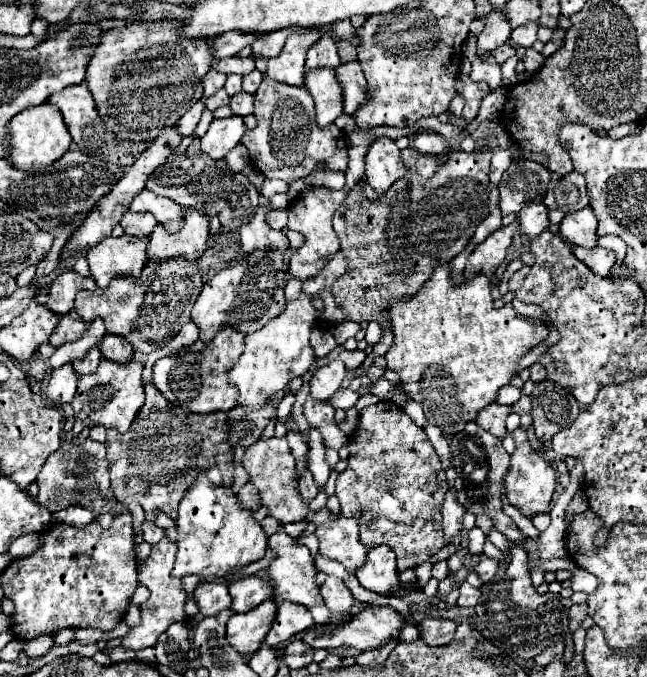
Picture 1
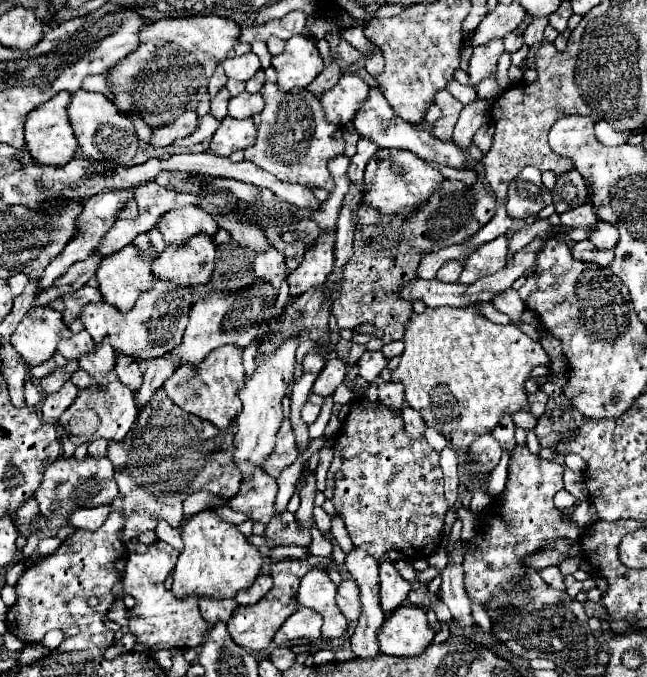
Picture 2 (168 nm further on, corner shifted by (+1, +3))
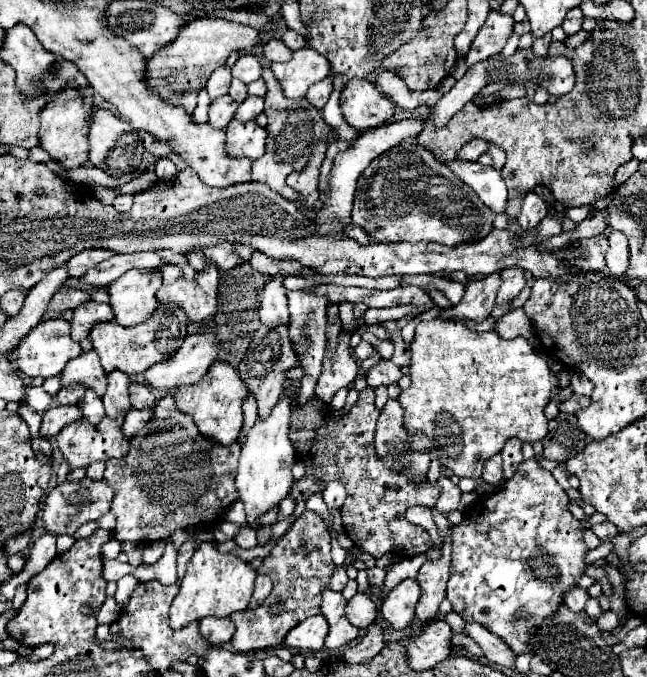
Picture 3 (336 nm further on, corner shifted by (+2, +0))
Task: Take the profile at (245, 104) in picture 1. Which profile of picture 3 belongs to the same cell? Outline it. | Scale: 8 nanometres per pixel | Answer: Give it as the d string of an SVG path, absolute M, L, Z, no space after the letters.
M247 96L239 104L239 108L235 112L235 120L239 120L239 122L255 120L261 112L263 112L263 98L259 98L259 96Z

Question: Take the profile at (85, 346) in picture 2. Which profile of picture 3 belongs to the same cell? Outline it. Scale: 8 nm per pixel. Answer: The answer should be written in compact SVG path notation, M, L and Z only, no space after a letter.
M95 350L81 352L79 358L73 358L71 362L67 362L63 370L63 386L73 382L81 382L83 386L93 388L97 396L103 396L107 388L107 376L99 364L99 356L95 354Z

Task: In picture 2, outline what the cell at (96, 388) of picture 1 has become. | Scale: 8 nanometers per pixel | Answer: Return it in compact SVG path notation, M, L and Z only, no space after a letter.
M114 373L108 375L108 379L108 387L90 387L88 391L80 391L72 407L68 407L68 411L64 411L64 415L58 419L58 423L66 429L66 435L74 445L90 445L94 439L122 441L126 433L132 429L138 417L134 393L128 391L128 387L124 387Z

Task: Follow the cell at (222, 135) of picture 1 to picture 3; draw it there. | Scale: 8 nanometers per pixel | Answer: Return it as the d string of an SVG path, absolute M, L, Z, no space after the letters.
M231 120L227 130L227 140L225 140L225 150L227 154L235 156L245 156L249 160L257 160L259 156L265 154L265 128L257 126L253 120L249 122L239 122Z

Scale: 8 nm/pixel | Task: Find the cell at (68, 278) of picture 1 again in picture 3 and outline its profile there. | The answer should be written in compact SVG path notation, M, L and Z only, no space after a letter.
M93 300L83 302L83 306L77 306L73 310L71 338L75 338L77 342L83 340L95 322L105 322L105 320L113 320L113 310L109 304L99 304Z

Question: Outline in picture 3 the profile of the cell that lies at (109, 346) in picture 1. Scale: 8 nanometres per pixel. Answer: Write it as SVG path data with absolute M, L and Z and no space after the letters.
M131 382L129 386L129 400L133 408L149 408L155 406L157 400L163 396L165 392L155 390L151 386L145 386L143 382Z

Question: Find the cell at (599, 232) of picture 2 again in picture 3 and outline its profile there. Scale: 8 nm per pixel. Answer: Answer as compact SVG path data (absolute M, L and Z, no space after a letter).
M611 232L607 234L609 240L609 250L605 254L607 260L607 270L611 276L623 276L627 270L627 260L629 260L629 248L627 248L627 238L621 232Z

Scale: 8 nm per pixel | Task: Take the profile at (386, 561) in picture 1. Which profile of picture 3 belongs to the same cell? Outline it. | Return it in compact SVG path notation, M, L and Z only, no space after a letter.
M403 580L381 602L381 616L395 628L407 628L413 622L421 588L417 580Z

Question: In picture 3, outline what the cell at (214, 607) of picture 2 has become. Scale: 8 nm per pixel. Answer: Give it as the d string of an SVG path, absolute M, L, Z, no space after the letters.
M207 616L201 622L201 634L211 642L211 644L227 644L235 632L235 624L231 618L215 618Z

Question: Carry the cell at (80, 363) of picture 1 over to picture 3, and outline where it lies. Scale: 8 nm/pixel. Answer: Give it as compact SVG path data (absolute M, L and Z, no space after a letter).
M85 390L85 398L81 402L81 412L91 424L99 424L99 420L105 416L105 408L101 398L93 390Z

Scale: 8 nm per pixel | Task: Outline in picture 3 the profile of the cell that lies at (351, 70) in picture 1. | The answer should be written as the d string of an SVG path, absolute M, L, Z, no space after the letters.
M453 158L445 164L459 180L463 180L477 192L477 196L483 200L487 208L491 208L497 214L505 212L507 186L495 168L481 166L479 162L463 162L459 158Z

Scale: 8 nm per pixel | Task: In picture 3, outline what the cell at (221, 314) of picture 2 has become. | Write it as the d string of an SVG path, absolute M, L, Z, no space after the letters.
M209 332L189 334L181 348L165 362L151 366L143 378L147 384L161 388L165 392L183 386L195 384L205 376L205 370L215 362L221 352L221 342Z

